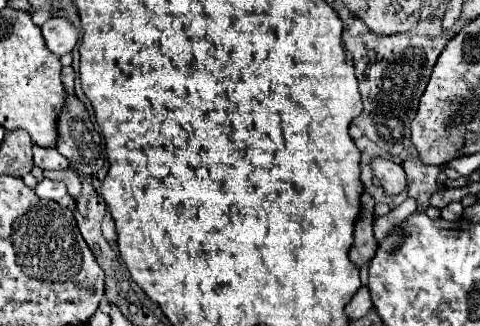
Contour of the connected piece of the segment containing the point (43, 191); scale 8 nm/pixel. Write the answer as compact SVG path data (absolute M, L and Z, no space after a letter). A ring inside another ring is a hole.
M44 178L42 182L38 182L38 186L34 188L36 194L40 198L48 198L48 200L60 200L66 194L66 186L60 180L48 180Z

